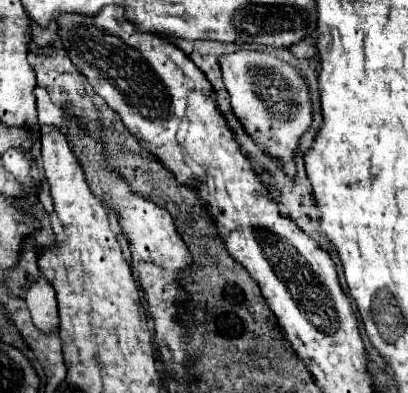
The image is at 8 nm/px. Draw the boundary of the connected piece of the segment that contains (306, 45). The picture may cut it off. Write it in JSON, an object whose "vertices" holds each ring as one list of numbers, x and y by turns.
{"vertices":[[307,36,303,38,301,42,297,42,295,46,291,46,291,52,295,58,311,58,317,54,317,48,315,48,315,38]]}

